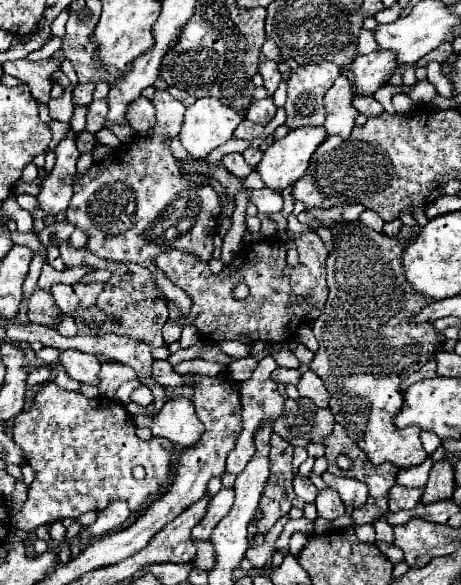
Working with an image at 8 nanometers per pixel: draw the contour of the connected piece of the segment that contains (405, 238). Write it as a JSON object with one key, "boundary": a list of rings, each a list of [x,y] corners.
{"boundary":[[[357,221],[333,223],[329,231],[335,239],[333,249],[327,257],[329,299],[321,319],[313,323],[313,333],[319,341],[319,349],[315,351],[315,359],[303,369],[311,369],[323,379],[325,387],[331,391],[329,409],[333,411],[335,421],[347,429],[351,439],[367,453],[367,457],[375,465],[389,461],[399,469],[415,467],[417,463],[423,463],[427,459],[427,453],[419,439],[419,427],[393,427],[395,407],[403,407],[403,393],[399,389],[399,383],[409,373],[419,371],[419,363],[427,363],[429,355],[433,355],[439,345],[443,345],[443,339],[439,337],[439,331],[433,327],[433,323],[411,323],[411,317],[417,315],[421,307],[435,301],[425,299],[423,295],[413,295],[413,287],[409,287],[409,281],[405,279],[405,271],[401,267],[401,255],[413,241],[413,231],[403,226],[397,237],[389,237],[385,233],[365,229],[365,225]]]}

